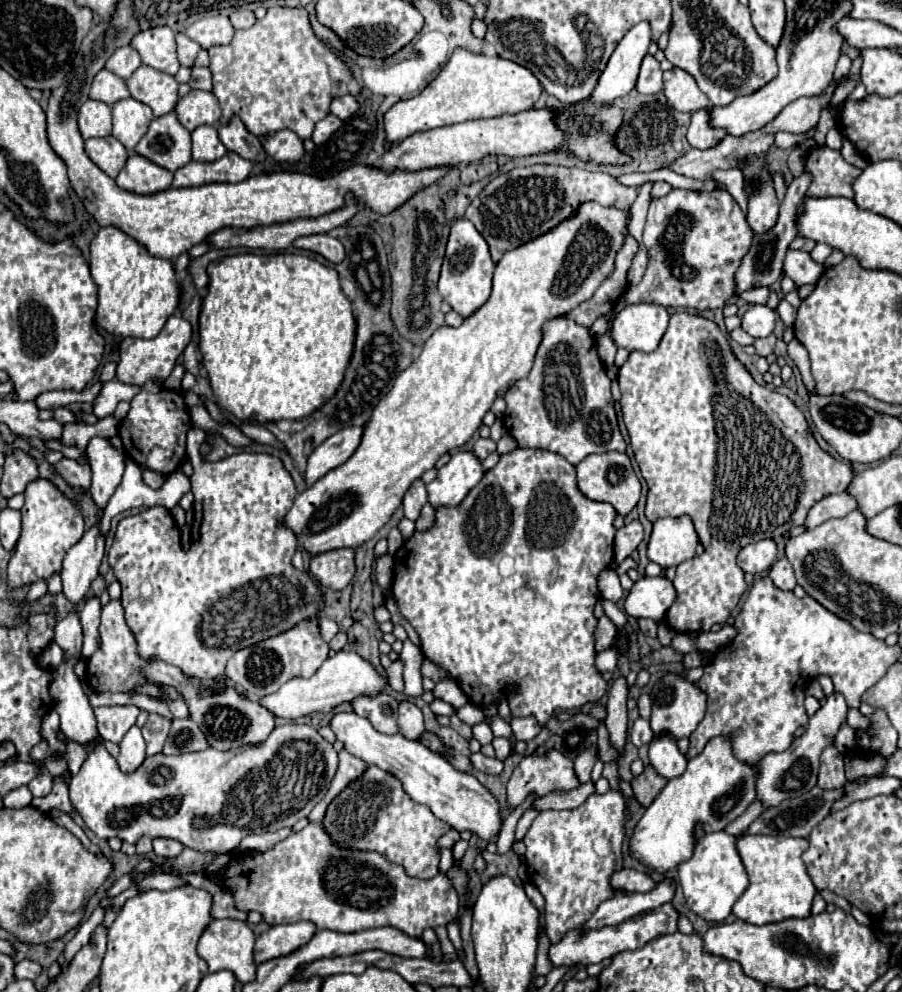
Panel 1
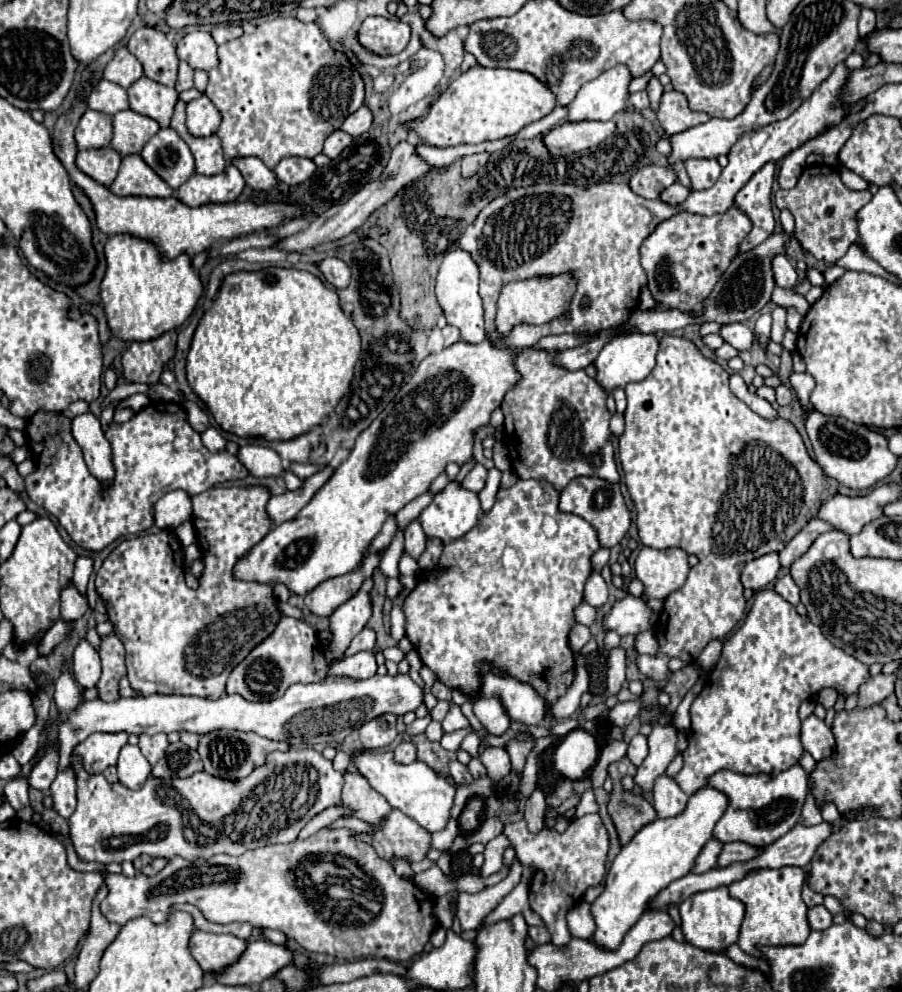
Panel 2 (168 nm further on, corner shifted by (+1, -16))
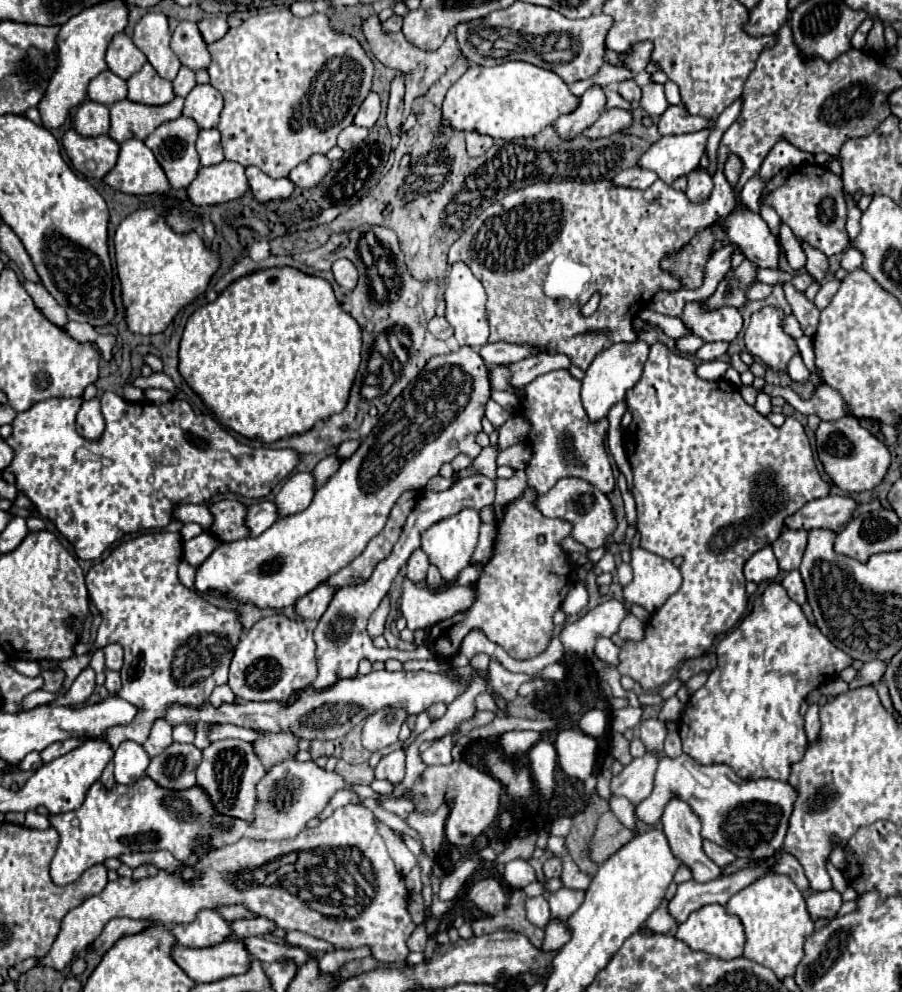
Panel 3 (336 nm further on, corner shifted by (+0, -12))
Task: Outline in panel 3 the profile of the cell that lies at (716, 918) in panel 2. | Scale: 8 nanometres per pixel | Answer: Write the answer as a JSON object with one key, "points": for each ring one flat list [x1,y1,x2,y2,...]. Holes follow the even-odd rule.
{"points":[[707,904,699,910,695,910,683,924,679,924,675,938,685,942,691,950,697,952,707,952,719,960,733,960,743,956,743,946,745,946,745,932,743,924,737,916,731,916,725,912,725,906,721,904]]}

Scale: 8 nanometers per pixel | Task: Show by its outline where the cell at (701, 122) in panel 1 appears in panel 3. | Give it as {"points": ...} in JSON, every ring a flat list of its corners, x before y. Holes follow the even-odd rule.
{"points":[[695,170,687,178,689,178,689,188,687,188,685,194,687,194,689,202,693,202,693,204,705,202,709,198,711,190,713,190,711,176,705,170]]}

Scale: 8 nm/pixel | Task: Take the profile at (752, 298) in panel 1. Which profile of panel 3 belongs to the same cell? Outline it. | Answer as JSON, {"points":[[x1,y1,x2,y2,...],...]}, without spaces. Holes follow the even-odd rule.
{"points":[[765,306,751,314,745,330,747,350,775,372,787,372,789,360,799,352,795,340,783,330,785,312,775,306]]}

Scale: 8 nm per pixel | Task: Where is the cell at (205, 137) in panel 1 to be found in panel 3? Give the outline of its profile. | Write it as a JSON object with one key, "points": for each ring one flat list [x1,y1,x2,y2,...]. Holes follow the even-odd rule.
{"points":[[209,128,209,130,199,132,197,152,201,156,201,166,213,166,213,164,219,164,225,160,221,144,219,144,219,130,217,128]]}

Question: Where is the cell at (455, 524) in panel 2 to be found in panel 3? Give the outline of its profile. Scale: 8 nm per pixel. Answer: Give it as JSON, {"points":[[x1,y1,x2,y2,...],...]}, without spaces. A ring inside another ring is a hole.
{"points":[[467,510,467,512,459,512,459,516,451,516,451,520,441,520,439,524,433,524,431,528,427,528,427,532,423,532,421,550,427,554,429,564,437,566,443,584,447,588,455,588,459,572,471,566,471,556,475,552,479,538,479,526,481,526,479,514]]}

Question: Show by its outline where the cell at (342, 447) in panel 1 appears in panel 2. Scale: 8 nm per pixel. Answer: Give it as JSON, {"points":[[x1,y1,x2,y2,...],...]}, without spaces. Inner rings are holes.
{"points":[[326,466,326,468,318,470,314,476,306,478,298,490,290,490,286,494,272,496,266,510,268,510,270,518,274,520,274,526,292,520,310,502,310,498,330,480,332,474,334,474,334,468]]}

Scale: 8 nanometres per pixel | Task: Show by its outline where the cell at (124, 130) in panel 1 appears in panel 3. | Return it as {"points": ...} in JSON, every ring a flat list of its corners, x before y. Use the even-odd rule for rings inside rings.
{"points":[[175,96,169,104,163,106,147,106,131,100,121,100,111,104,111,126,109,136,117,142,125,142,129,138,145,140,159,124,175,120,181,116,183,98]]}

